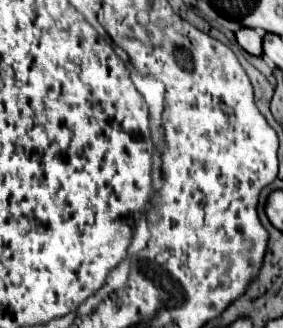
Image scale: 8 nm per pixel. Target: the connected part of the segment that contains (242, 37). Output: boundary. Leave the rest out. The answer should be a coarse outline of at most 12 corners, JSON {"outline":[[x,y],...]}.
{"outline":[[236,32],[238,44],[252,56],[262,56],[262,32]]}

